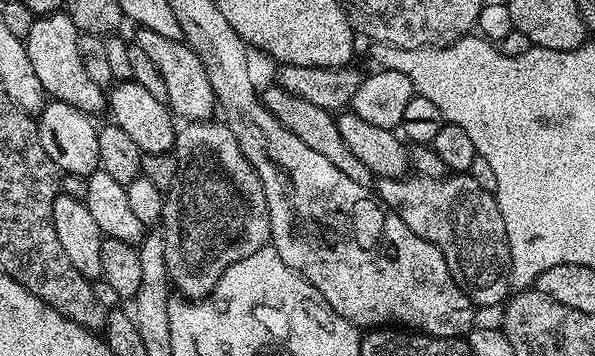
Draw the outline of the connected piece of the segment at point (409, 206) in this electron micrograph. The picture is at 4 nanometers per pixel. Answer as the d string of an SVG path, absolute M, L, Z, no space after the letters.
M406 174L404 176L382 176L376 181L375 192L382 204L389 211L399 214L399 218L403 218L403 222L407 222L409 229L415 234L419 234L419 238L423 238L427 242L431 242L443 254L443 258L447 262L447 270L451 270L451 274L455 278L455 282L462 290L473 300L477 306L491 306L492 304L501 304L502 301L510 295L511 285L509 283L509 239L505 233L503 226L503 214L497 205L496 195L487 190L483 190L483 186L479 186L479 182L475 182L475 178L468 174L447 174L443 178L431 178L427 176L418 176L416 174Z

